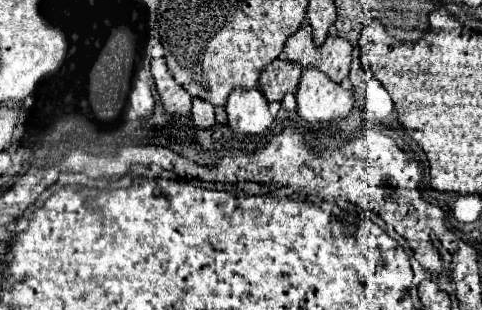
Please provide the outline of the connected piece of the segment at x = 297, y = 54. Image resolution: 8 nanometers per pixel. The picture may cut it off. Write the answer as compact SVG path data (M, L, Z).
M304 26L290 36L284 52L288 62L296 62L302 68L318 68L322 74L338 84L350 72L350 42L340 36L328 36L324 46L316 48L314 42L310 42L310 26Z

